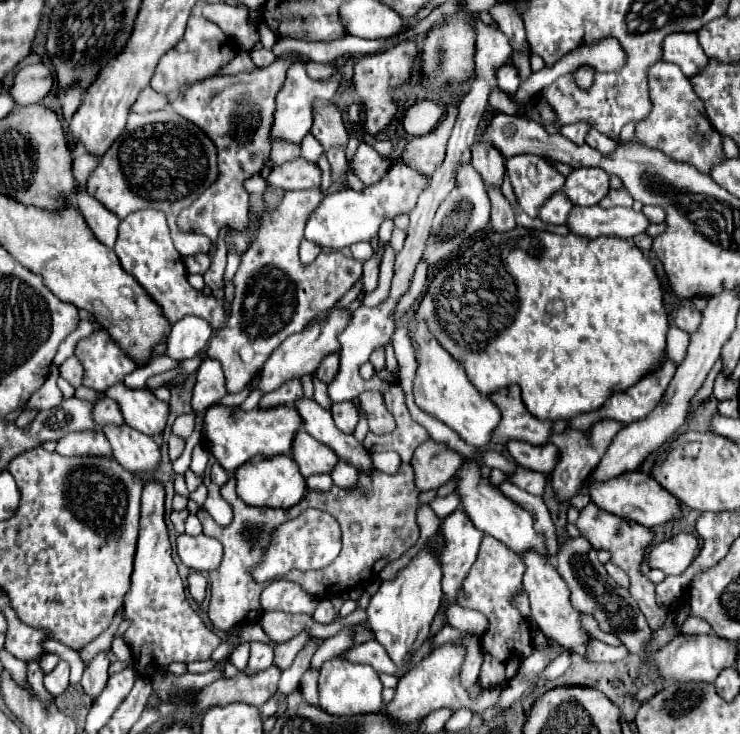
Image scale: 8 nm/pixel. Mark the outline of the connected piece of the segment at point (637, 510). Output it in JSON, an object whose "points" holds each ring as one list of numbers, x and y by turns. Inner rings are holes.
{"points":[[642,471,622,473,606,483,594,483,590,487,590,495,592,495,592,501,598,507,602,507,604,511,624,517,624,519,630,519,630,521,636,521,636,523,650,527,650,529,682,517,680,501,674,495,670,495,664,487,660,487,650,475,646,475]]}

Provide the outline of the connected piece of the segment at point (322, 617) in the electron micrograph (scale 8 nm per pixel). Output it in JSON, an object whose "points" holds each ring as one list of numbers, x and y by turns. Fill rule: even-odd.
{"points":[[324,599,324,601,318,603,318,607,316,607,316,611,314,611,314,619,320,621,320,623,330,623,330,621,340,619,340,615,338,615,338,611,334,609,334,605,332,605,328,599]]}

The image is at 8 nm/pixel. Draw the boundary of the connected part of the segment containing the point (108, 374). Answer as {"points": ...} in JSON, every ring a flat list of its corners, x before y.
{"points":[[104,329,94,333,90,339,82,339,76,347,76,357,84,365,82,385,96,393,124,381,124,377,138,367,116,343,112,343]]}

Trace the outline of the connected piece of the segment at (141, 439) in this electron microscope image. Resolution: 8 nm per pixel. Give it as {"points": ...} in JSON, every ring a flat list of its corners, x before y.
{"points":[[130,425,104,427,104,435,112,445,114,459,132,473,156,471,160,461,160,449,150,435,134,431]]}

